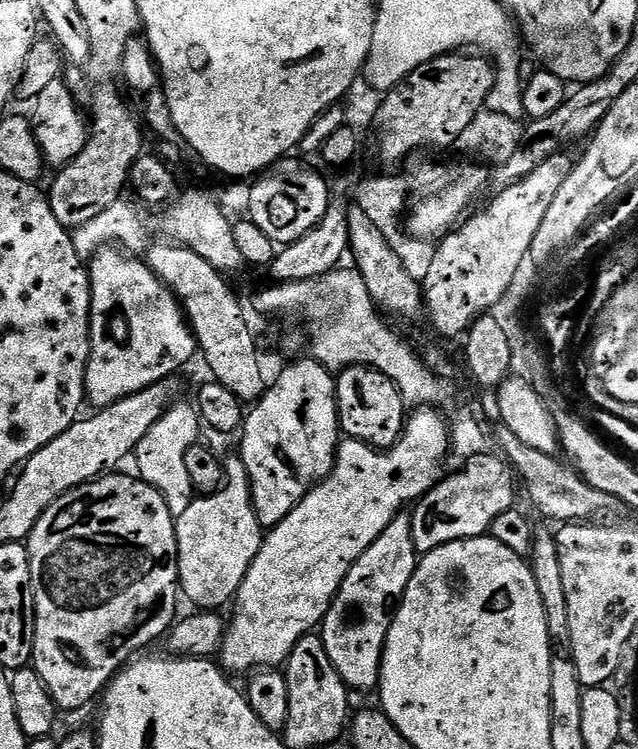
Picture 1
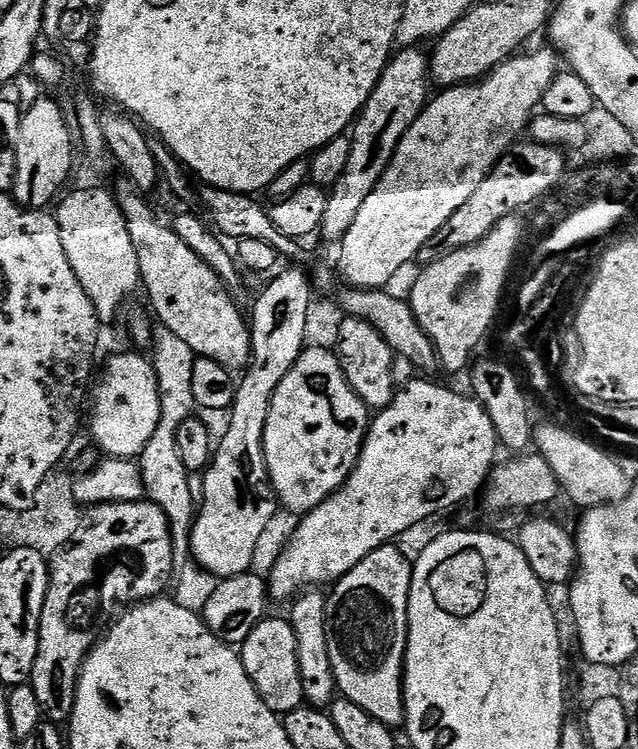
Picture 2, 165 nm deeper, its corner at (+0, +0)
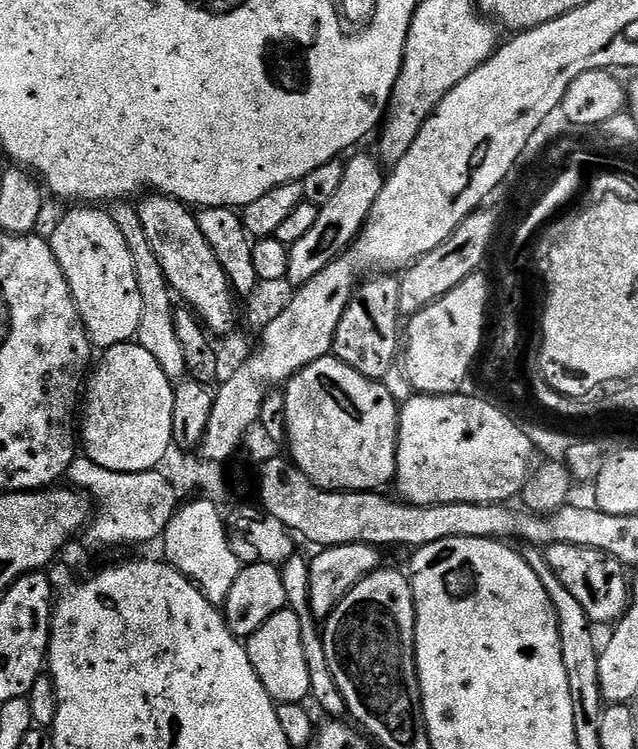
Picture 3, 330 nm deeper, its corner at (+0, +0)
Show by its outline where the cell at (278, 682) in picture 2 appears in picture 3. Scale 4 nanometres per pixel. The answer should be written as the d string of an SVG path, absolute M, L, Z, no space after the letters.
M285 606L278 614L266 618L255 634L247 637L246 647L250 662L272 700L277 704L299 704L309 699L310 670L306 670L306 654L302 654L302 626L298 626L298 614L294 614L291 608Z

